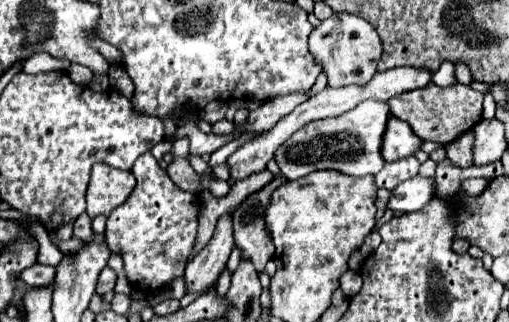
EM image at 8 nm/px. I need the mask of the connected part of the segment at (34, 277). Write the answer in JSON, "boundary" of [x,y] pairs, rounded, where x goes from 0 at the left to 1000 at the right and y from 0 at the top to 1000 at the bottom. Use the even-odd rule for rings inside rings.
{"boundary":[[[65,820],[37,863],[45,876],[53,876],[61,894],[84,894],[84,888],[96,888],[104,876],[108,832],[104,826],[88,826],[88,820]]]}

